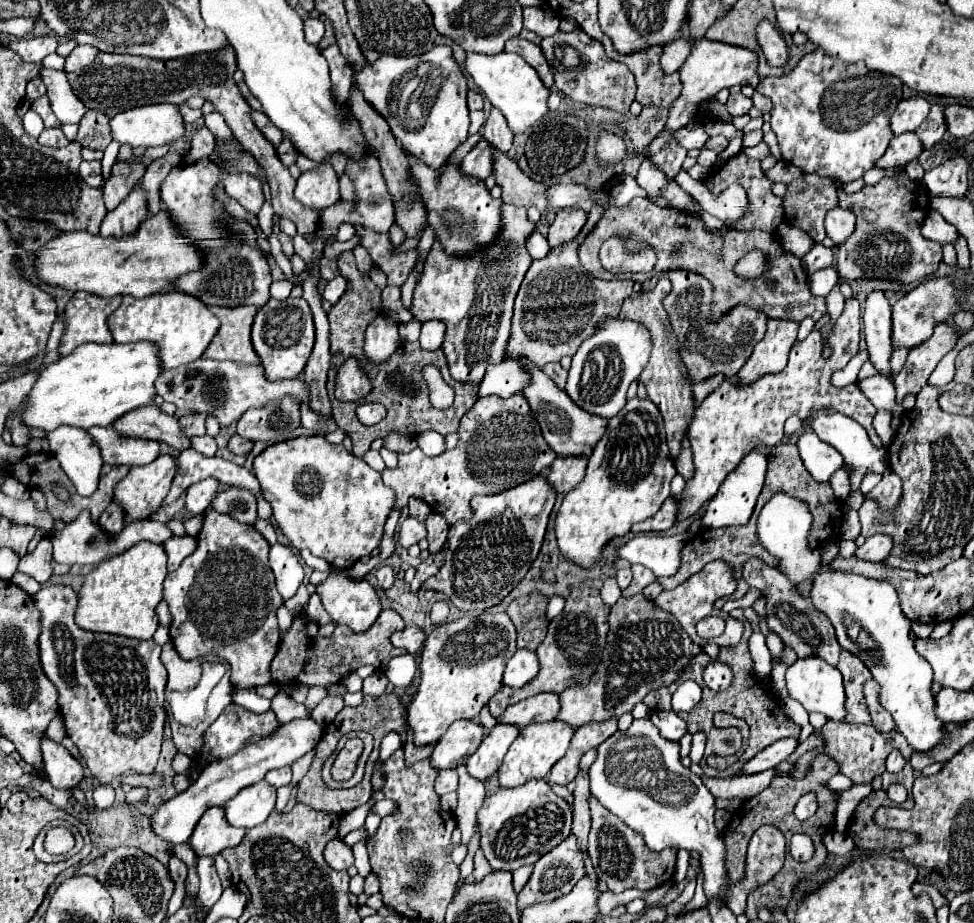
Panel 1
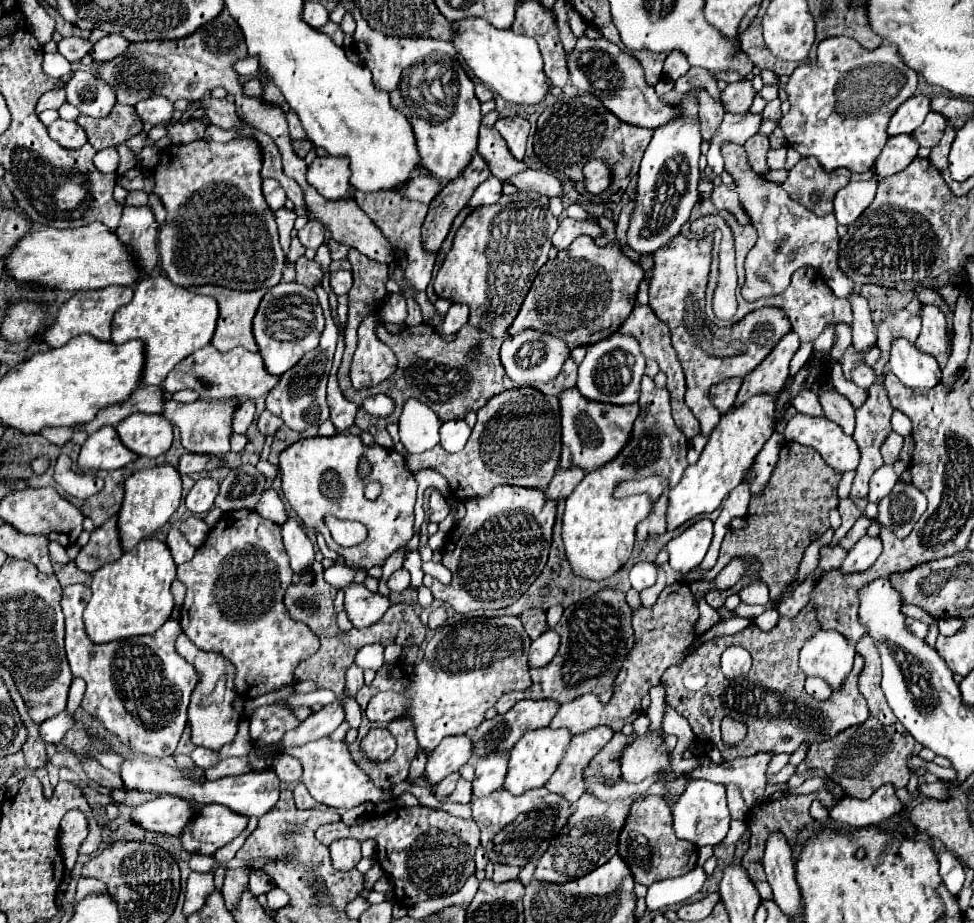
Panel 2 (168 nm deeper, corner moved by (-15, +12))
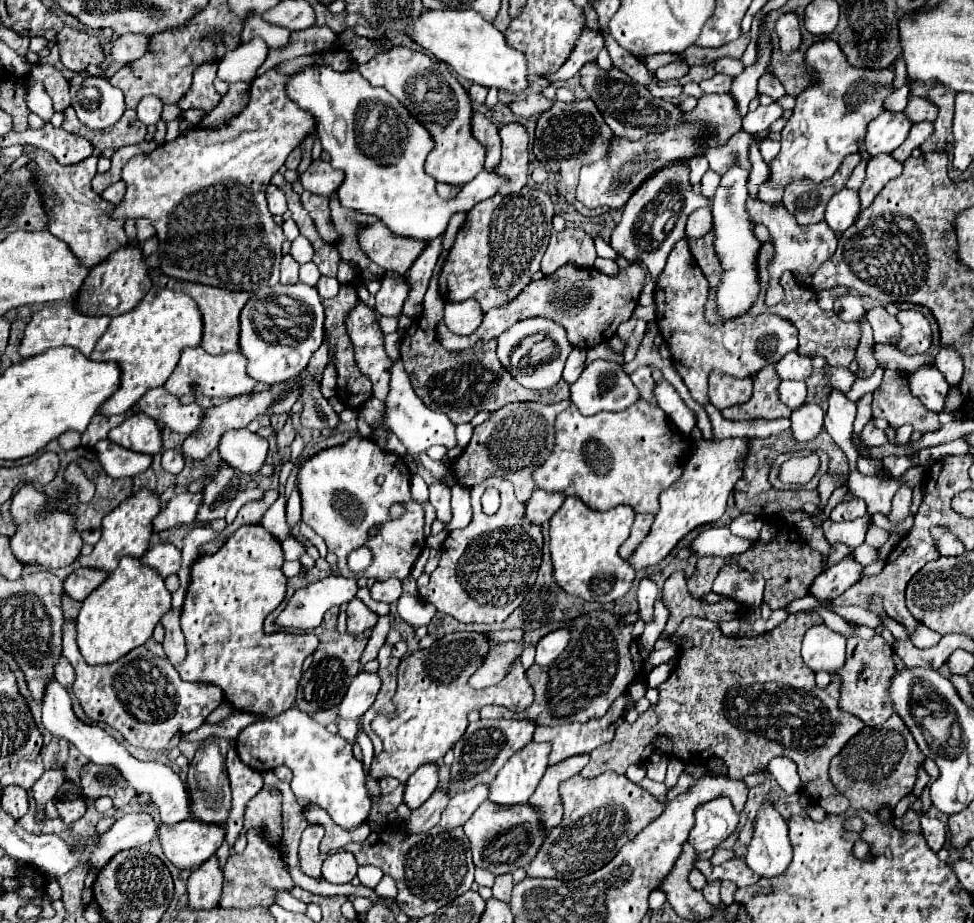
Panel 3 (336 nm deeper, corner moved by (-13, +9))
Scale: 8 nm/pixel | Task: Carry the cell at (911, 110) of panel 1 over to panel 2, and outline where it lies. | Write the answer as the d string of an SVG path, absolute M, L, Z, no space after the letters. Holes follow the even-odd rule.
M923 95L911 97L911 101L905 101L895 115L891 117L891 125L887 129L889 135L899 135L899 133L913 133L919 125L923 125L927 113L931 111L931 99Z

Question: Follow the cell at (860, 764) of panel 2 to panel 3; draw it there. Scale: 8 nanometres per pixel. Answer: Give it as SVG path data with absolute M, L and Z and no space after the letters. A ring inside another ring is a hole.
M891 714L885 724L873 728L865 726L853 736L839 756L833 758L829 776L833 786L847 796L853 808L867 808L869 812L879 812L881 808L893 810L901 798L913 792L917 770L925 758L905 722L897 714Z

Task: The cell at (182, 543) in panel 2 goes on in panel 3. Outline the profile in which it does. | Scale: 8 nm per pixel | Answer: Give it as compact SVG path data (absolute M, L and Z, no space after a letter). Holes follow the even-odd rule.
M169 542L157 544L141 556L141 564L147 566L147 568L153 568L161 578L167 578L167 576L171 576L179 570L181 552Z

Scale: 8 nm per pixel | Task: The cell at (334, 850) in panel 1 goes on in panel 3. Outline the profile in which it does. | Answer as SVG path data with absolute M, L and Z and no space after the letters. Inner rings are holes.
M335 852L323 862L323 880L347 884L357 876L357 862L351 852Z

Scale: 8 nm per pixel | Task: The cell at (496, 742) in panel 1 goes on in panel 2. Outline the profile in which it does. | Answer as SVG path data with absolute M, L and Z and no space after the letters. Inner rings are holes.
M509 751L487 753L485 757L479 757L475 761L473 793L481 797L481 795L487 795L487 793L499 789L505 781L507 765L509 765Z

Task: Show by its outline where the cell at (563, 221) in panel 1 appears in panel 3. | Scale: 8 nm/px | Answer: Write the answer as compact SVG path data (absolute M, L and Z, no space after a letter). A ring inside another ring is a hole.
M565 228L549 240L549 248L541 260L543 276L551 276L557 268L573 264L577 268L593 268L597 254L593 240L579 228Z

